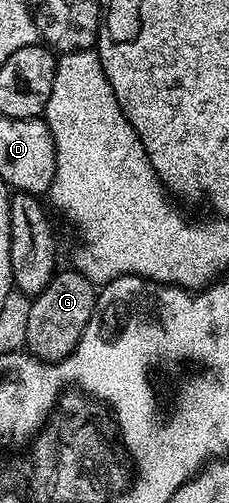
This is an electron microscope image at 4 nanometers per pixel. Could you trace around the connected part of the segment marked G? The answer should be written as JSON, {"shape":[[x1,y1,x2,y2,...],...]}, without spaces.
{"shape":[[73,268,59,269,54,279,38,294,33,295,28,312,28,336,25,349,44,362,59,362,76,348,88,320,98,303,95,283]]}

